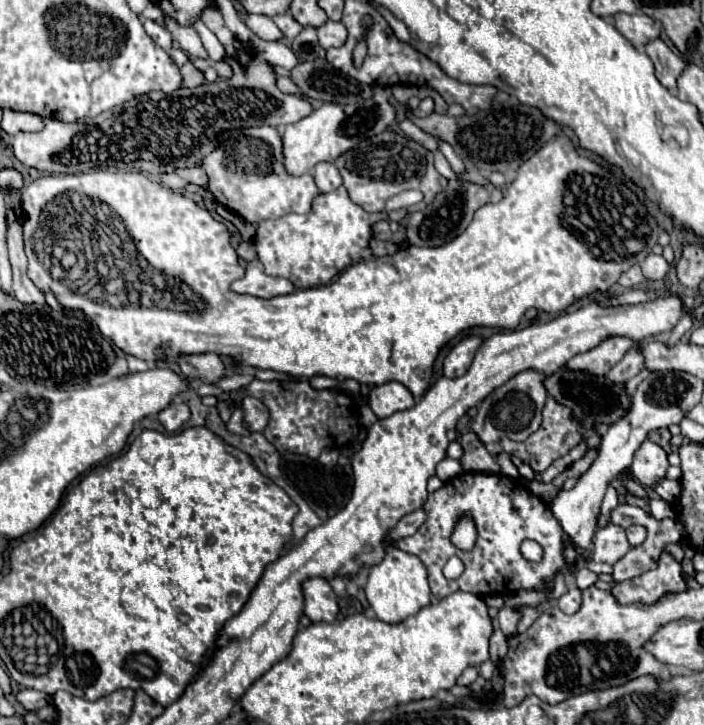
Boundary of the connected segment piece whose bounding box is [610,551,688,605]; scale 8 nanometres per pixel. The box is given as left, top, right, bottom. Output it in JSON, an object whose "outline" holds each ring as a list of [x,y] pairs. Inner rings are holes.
{"outline":[[[662,551],[656,569],[650,569],[638,577],[616,583],[610,593],[618,603],[642,603],[652,605],[666,593],[686,591],[686,577],[682,573],[682,565],[668,553]]]}

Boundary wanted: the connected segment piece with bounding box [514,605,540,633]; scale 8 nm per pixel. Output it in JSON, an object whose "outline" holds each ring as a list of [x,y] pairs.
{"outline":[[[522,605],[522,607],[514,607],[518,613],[520,613],[520,621],[518,621],[518,633],[526,631],[538,617],[540,617],[540,609],[538,607],[528,607],[528,605]]]}

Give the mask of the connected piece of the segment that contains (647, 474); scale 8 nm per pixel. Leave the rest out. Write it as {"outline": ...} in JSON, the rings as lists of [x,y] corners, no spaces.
{"outline":[[[644,441],[642,447],[636,451],[632,461],[632,475],[636,481],[640,481],[644,487],[656,487],[660,479],[664,479],[668,469],[668,457],[664,449],[652,441]]]}

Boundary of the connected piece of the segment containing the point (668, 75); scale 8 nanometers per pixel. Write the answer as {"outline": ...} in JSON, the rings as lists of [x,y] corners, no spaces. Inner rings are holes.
{"outline":[[[654,39],[652,43],[648,43],[644,47],[646,55],[652,59],[654,67],[656,67],[656,77],[658,81],[670,91],[676,95],[676,79],[680,77],[680,73],[684,71],[686,63],[674,55],[670,51],[670,47],[662,41],[662,39]]]}

